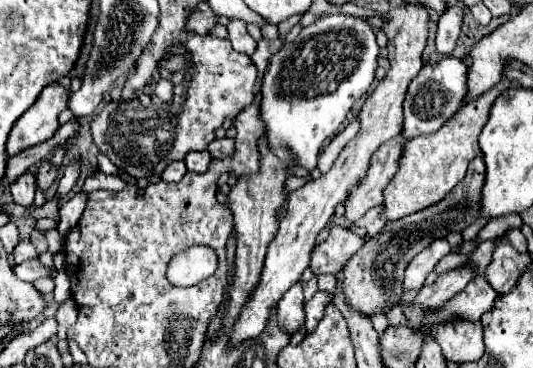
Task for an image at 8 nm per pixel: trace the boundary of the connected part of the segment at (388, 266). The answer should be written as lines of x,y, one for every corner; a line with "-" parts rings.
478,156
470,162
464,180
442,200
426,210
414,212
406,218
388,222
380,234
368,238
368,242
358,250
342,268
342,288
344,288
344,302
350,310
358,310
364,316
372,318
376,312
386,314
390,306
394,306
402,294
402,280
408,262
418,254
424,246
428,246
434,238
446,238
448,232
458,230
462,232
466,226
478,220
478,198
482,192
484,182
484,158

